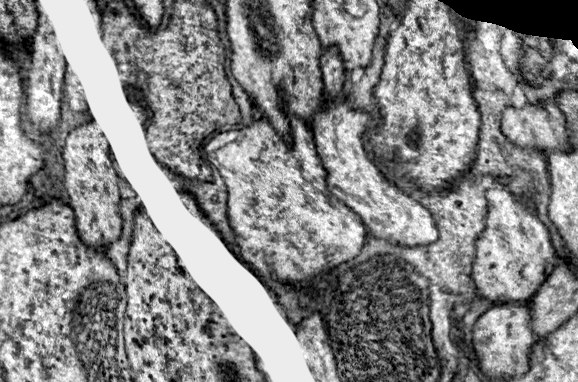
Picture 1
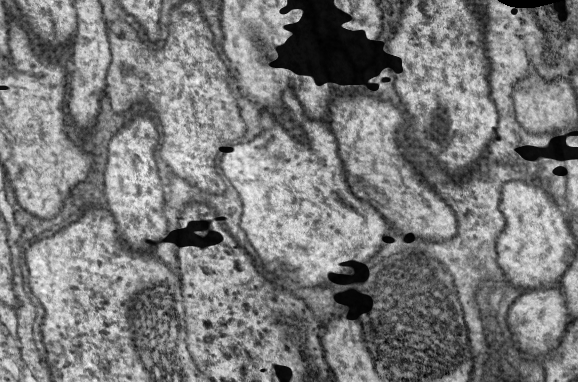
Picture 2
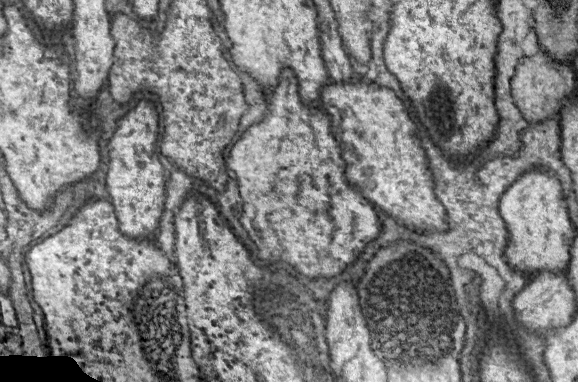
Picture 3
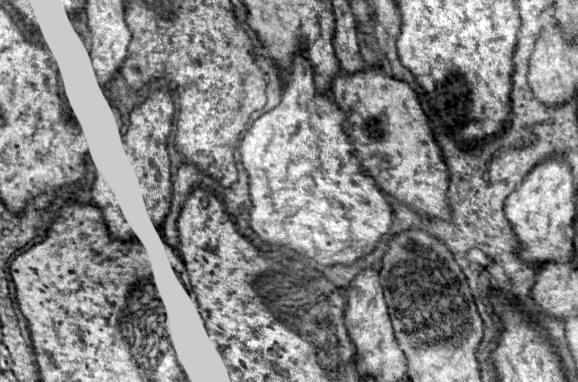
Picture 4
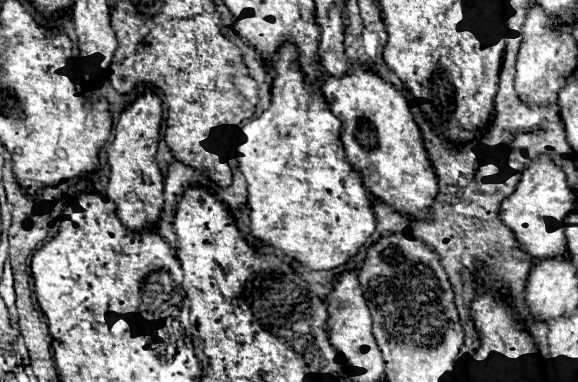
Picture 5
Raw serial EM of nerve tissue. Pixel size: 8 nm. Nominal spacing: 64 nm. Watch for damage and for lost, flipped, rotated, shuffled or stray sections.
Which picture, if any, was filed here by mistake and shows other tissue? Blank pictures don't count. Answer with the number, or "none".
none

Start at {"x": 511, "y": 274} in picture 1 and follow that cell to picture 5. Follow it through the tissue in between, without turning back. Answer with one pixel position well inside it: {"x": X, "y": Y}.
{"x": 537, "y": 211}

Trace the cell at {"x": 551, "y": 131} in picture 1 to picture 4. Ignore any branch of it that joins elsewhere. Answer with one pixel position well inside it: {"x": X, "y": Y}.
{"x": 558, "y": 67}

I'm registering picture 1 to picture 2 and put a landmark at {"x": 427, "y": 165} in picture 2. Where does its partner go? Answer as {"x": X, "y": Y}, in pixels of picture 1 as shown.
{"x": 403, "y": 171}

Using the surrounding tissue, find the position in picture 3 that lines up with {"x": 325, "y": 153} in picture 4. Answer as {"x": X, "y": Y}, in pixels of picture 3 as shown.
{"x": 316, "y": 157}

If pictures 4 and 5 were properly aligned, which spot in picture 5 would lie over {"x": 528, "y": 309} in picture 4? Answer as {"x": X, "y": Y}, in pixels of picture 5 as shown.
{"x": 512, "y": 316}

